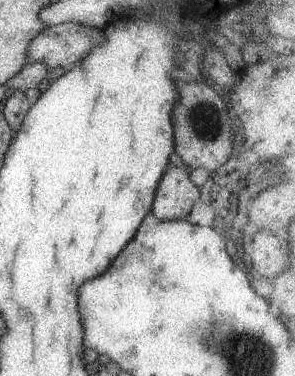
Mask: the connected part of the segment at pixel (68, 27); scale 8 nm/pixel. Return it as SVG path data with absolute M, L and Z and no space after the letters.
M65 22L47 27L29 42L27 62L42 61L47 67L69 70L104 39L102 30Z

